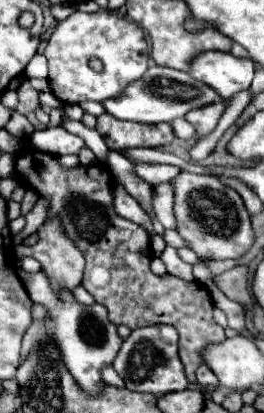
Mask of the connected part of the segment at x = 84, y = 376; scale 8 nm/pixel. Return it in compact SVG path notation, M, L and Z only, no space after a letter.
M18 270L20 280L26 284L26 290L32 298L32 302L40 302L50 310L50 318L44 322L32 322L28 328L24 340L22 340L22 358L28 356L36 346L46 344L48 340L54 340L62 352L62 358L70 370L70 374L76 378L76 382L82 386L82 390L90 394L98 394L104 386L100 378L100 370L106 364L112 364L120 346L122 338L116 334L116 326L106 318L106 308L102 304L94 306L82 306L76 302L70 292L60 292L60 296L52 290L50 280L44 272L28 274L24 270Z

